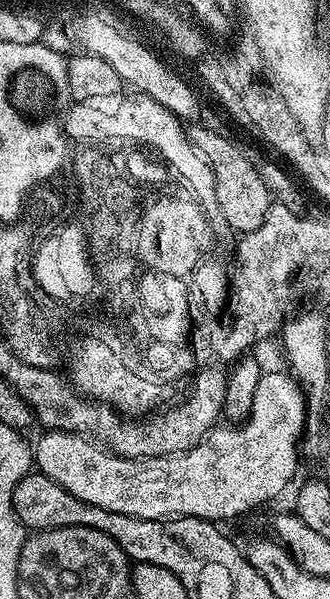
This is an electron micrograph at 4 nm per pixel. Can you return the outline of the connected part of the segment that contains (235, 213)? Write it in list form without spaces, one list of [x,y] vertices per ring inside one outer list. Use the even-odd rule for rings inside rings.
[[[190,128],[189,134],[198,153],[210,164],[209,175],[214,176],[214,196],[218,199],[218,212],[223,222],[237,234],[256,230],[256,226],[264,222],[272,203],[270,188],[262,177],[259,165],[254,165],[243,149],[226,144],[218,136],[210,135],[209,130],[202,132]]]

